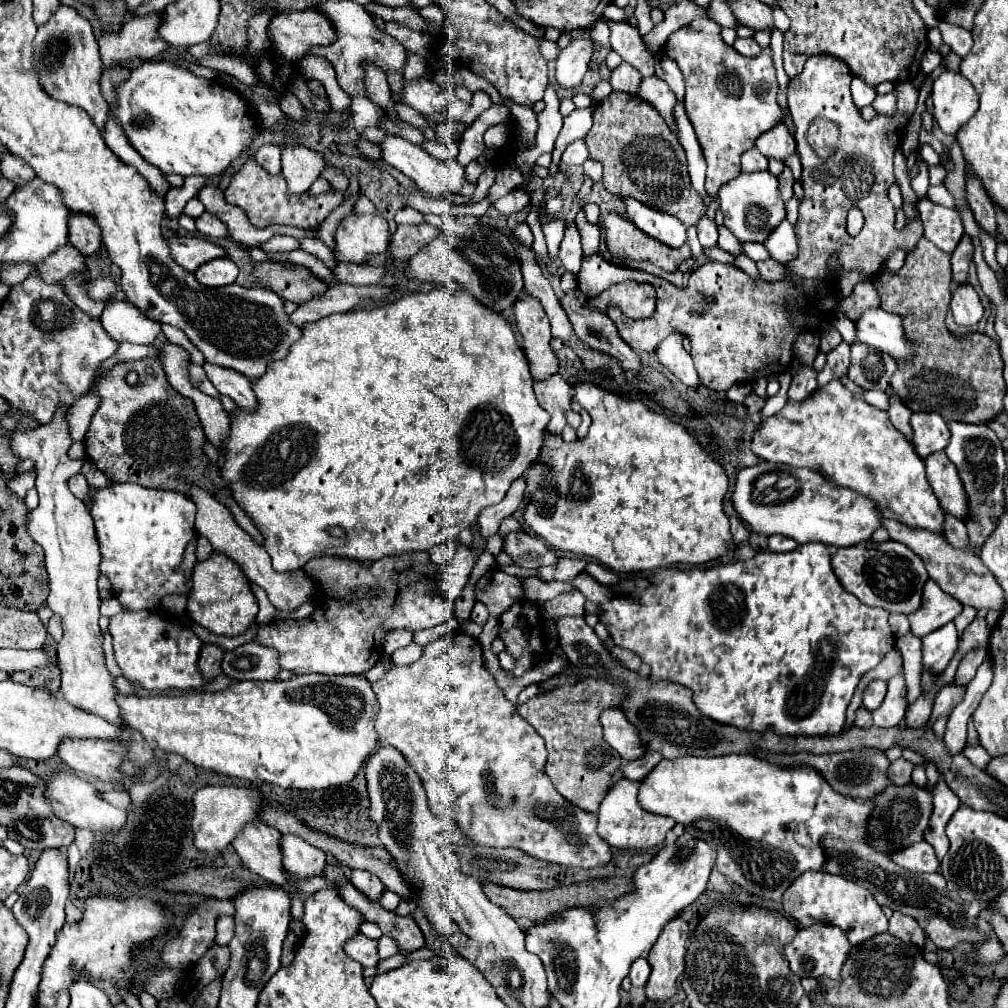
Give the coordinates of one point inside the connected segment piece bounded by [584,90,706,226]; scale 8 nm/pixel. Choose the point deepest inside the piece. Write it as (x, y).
(641, 156)

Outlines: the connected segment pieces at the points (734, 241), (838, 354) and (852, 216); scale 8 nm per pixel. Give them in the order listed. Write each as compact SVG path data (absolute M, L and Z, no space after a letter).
M722 224L722 226L718 226L718 232L720 232L720 238L718 238L718 244L720 244L720 248L724 248L726 252L730 252L732 256L736 256L736 254L742 254L738 238L736 238L734 234L730 234L730 230L726 230L726 228L724 228L724 224Z
M842 342L834 350L828 352L826 366L816 376L818 386L824 386L826 382L830 382L834 378L842 378L846 374L846 370L848 370L848 362L850 362L850 344L848 342Z
M852 208L852 210L848 212L848 232L850 232L850 234L858 234L858 230L862 230L862 226L864 226L864 216L862 216L862 212L860 212L858 208Z

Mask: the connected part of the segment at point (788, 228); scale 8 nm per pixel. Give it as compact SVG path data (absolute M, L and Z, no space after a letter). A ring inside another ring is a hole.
M782 220L780 226L776 226L776 230L772 230L772 234L768 236L768 240L764 242L766 250L770 252L770 256L774 260L778 260L780 264L790 262L792 258L796 258L798 254L798 246L796 246L796 234L794 234L794 226L788 220Z

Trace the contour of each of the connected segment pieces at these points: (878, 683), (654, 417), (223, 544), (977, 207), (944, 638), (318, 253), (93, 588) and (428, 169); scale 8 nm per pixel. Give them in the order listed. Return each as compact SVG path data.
M872 680L864 690L864 700L862 702L872 712L880 706L884 696L886 696L886 682L884 680Z
M576 382L574 392L576 392L574 402L578 402L592 416L590 430L588 430L586 438L574 440L574 442L564 442L562 436L550 434L548 430L544 432L540 456L532 462L532 466L524 474L526 492L532 496L532 500L524 502L524 514L522 514L528 528L538 538L542 538L546 544L550 544L552 548L590 556L590 558L598 560L600 564L604 564L604 566L608 566L616 572L640 572L640 570L652 570L652 568L668 566L668 564L704 564L708 560L722 556L728 548L728 542L732 540L730 522L728 522L728 516L722 510L722 500L724 500L724 494L728 492L728 490L724 490L724 468L722 468L722 464L708 450L704 450L700 446L700 442L692 436L692 432L686 426L682 426L680 422L676 422L672 416L668 416L664 412L660 412L660 414L654 412L642 400L624 398L622 394L604 390L604 388L600 388L592 382Z
M188 486L188 488L190 488L188 490L190 498L198 508L198 514L196 514L196 532L198 532L198 536L208 538L212 542L212 546L216 546L218 552L222 552L228 558L232 558L244 570L244 574L248 576L250 582L254 582L254 584L258 584L258 586L262 586L266 590L270 602L278 610L286 610L286 612L294 610L294 608L298 608L300 604L304 604L306 600L312 598L312 594L314 594L312 580L302 570L284 572L284 574L276 572L272 568L272 564L270 564L270 556L264 550L264 546L256 544L254 538L236 524L232 512L224 504L220 504L208 490L202 490L200 486Z
M966 172L966 198L968 198L968 206L974 212L976 222L988 230L988 234L996 234L996 208L990 200L990 196L986 194L982 182L978 180L978 176L972 176L970 172Z
M954 622L926 634L922 638L922 666L932 672L942 672L958 648L958 630Z
M300 238L300 248L306 250L306 252L310 252L312 256L320 258L330 270L336 268L336 262L334 262L334 254L332 254L332 250L330 250L324 242L320 242L318 238Z
M60 408L52 422L38 426L36 430L14 430L10 434L10 450L16 456L32 458L36 462L36 490L40 504L28 514L30 536L46 552L46 570L50 596L46 604L62 618L64 636L56 644L58 662L62 672L62 694L68 704L90 714L98 714L110 724L120 724L120 710L116 696L120 694L114 686L114 676L108 672L102 650L102 630L98 626L100 618L100 596L98 596L98 564L100 550L96 542L96 532L92 526L92 516L82 500L78 500L68 490L68 478L80 472L82 462L70 460L66 456L72 440L66 424L66 408Z
M388 136L382 144L380 144L382 152L384 152L384 162L394 166L396 170L400 170L404 176L408 176L410 180L414 180L414 184L430 194L430 196L442 196L446 192L452 192L452 194L458 194L464 184L468 184L466 180L466 170L464 166L460 166L458 162L446 162L446 160L438 160L438 158L432 158L426 150L422 150L420 146L400 138L400 136Z

